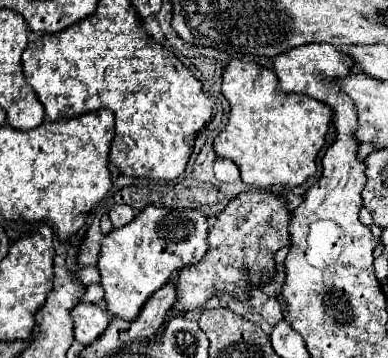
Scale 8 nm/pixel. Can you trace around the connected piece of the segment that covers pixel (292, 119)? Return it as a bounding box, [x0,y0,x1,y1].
[214,59,332,189]

